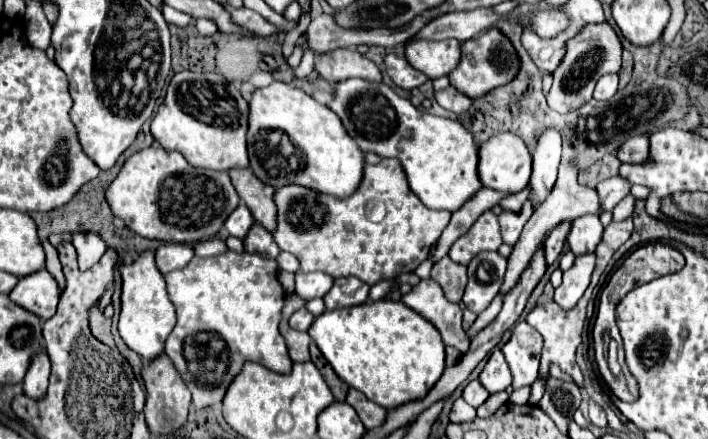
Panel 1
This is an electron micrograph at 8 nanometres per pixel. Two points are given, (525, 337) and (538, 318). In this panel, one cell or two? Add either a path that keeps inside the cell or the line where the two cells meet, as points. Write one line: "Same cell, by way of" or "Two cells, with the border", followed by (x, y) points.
Two cells, with the border (525, 321), (532, 328), (535, 328), (540, 333), (540, 336), (542, 336), (543, 338), (539, 374)

